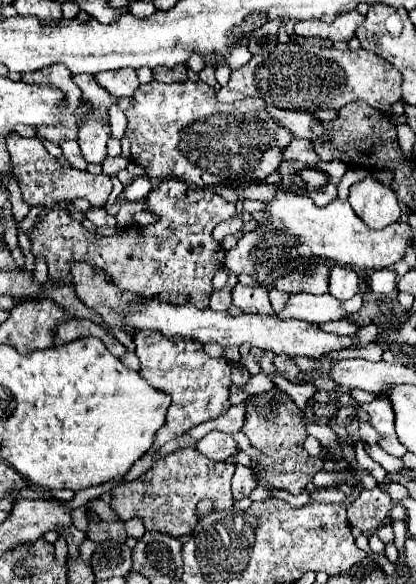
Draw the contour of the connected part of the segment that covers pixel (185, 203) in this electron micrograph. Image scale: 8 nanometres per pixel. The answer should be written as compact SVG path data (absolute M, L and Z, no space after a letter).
M177 179L161 181L145 201L159 221L149 227L123 227L121 233L111 237L87 231L69 215L67 207L55 207L31 229L31 253L35 259L47 261L49 279L53 277L61 285L71 285L69 263L85 261L103 271L121 291L131 291L139 297L161 303L191 303L207 309L213 293L211 279L225 259L225 251L211 237L211 231L221 221L235 215L235 203L223 199L211 189L193 189Z

